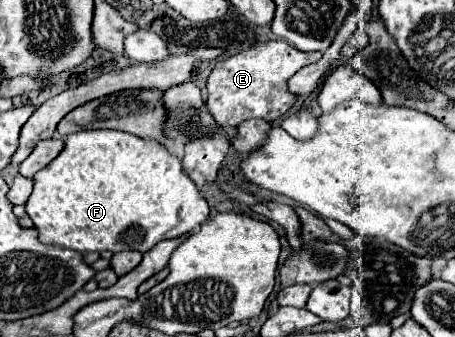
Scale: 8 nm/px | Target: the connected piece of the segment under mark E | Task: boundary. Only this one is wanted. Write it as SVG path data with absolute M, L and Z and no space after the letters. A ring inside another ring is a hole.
M272 40L220 60L206 80L208 108L222 126L238 126L250 118L264 118L268 122L284 118L298 100L298 96L288 92L290 76L294 76L298 68L314 64L320 58L320 52L300 52L284 40Z

